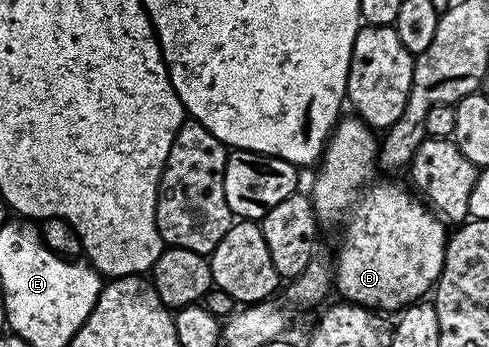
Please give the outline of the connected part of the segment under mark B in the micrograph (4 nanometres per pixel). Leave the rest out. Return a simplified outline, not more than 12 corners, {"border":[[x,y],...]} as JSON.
{"border":[[402,185],[364,194],[332,261],[351,305],[401,311],[444,267],[448,225]]}

